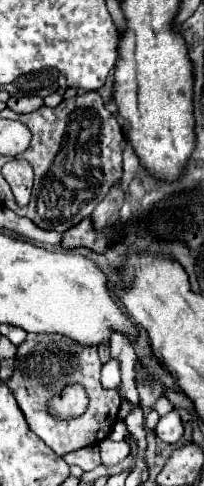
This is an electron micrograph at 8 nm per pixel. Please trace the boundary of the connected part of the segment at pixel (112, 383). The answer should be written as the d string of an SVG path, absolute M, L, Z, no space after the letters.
M110 359L102 367L102 387L104 389L116 389L120 385L120 367L114 359Z

